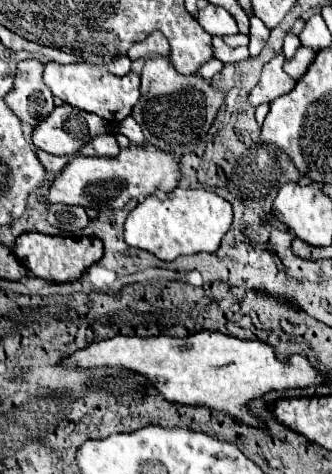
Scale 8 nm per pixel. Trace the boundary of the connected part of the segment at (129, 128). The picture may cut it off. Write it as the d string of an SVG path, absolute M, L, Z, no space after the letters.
M128 117L128 119L124 119L120 125L118 125L118 131L122 133L122 135L126 135L132 143L144 143L144 135L142 135L142 131L140 131L140 125L132 119L132 117Z

